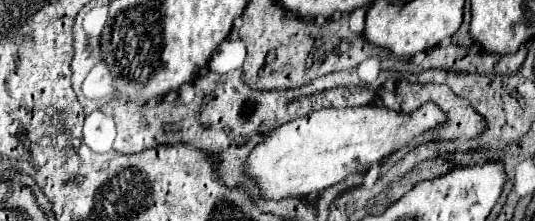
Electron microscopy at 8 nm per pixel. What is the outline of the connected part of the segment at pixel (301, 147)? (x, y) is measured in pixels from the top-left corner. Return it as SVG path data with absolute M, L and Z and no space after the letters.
M425 103L411 117L375 105L323 109L271 131L269 137L251 151L247 159L247 173L257 179L265 199L311 199L327 187L343 181L353 171L367 171L373 163L381 163L413 137L443 121L445 115L433 103Z

